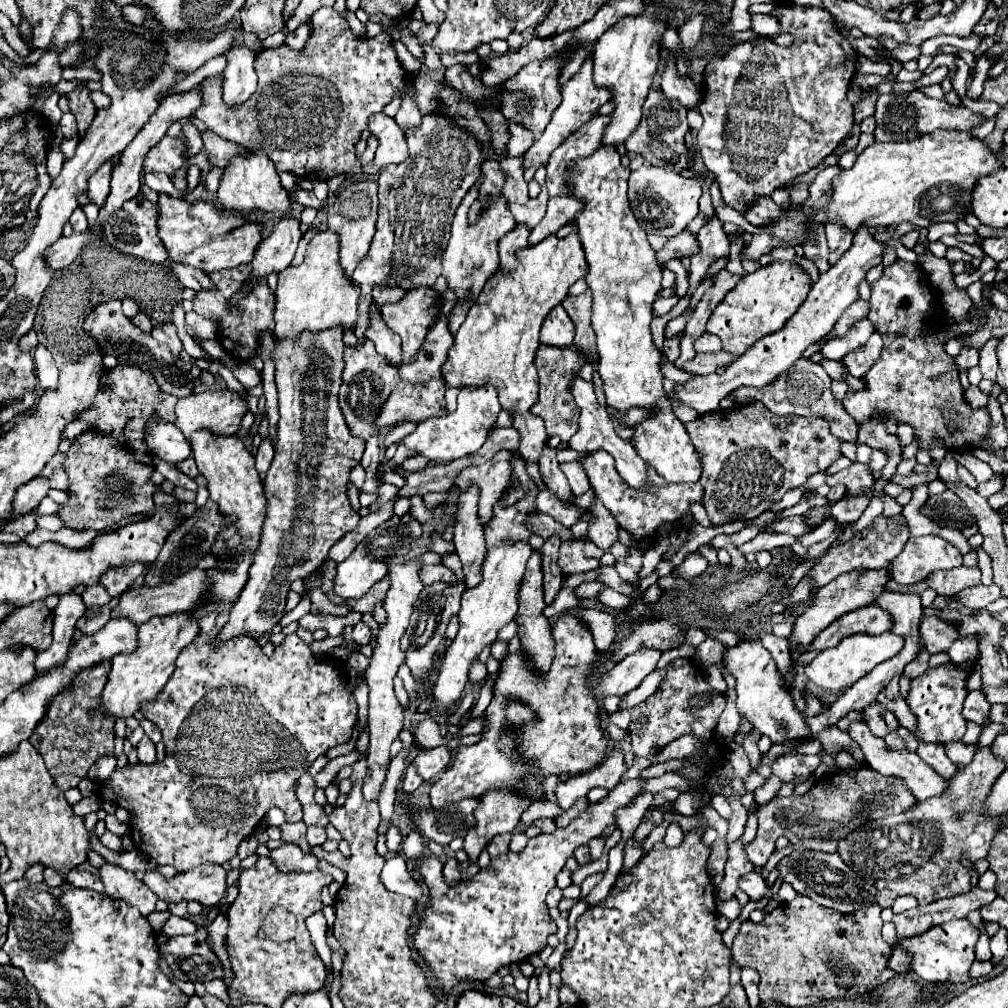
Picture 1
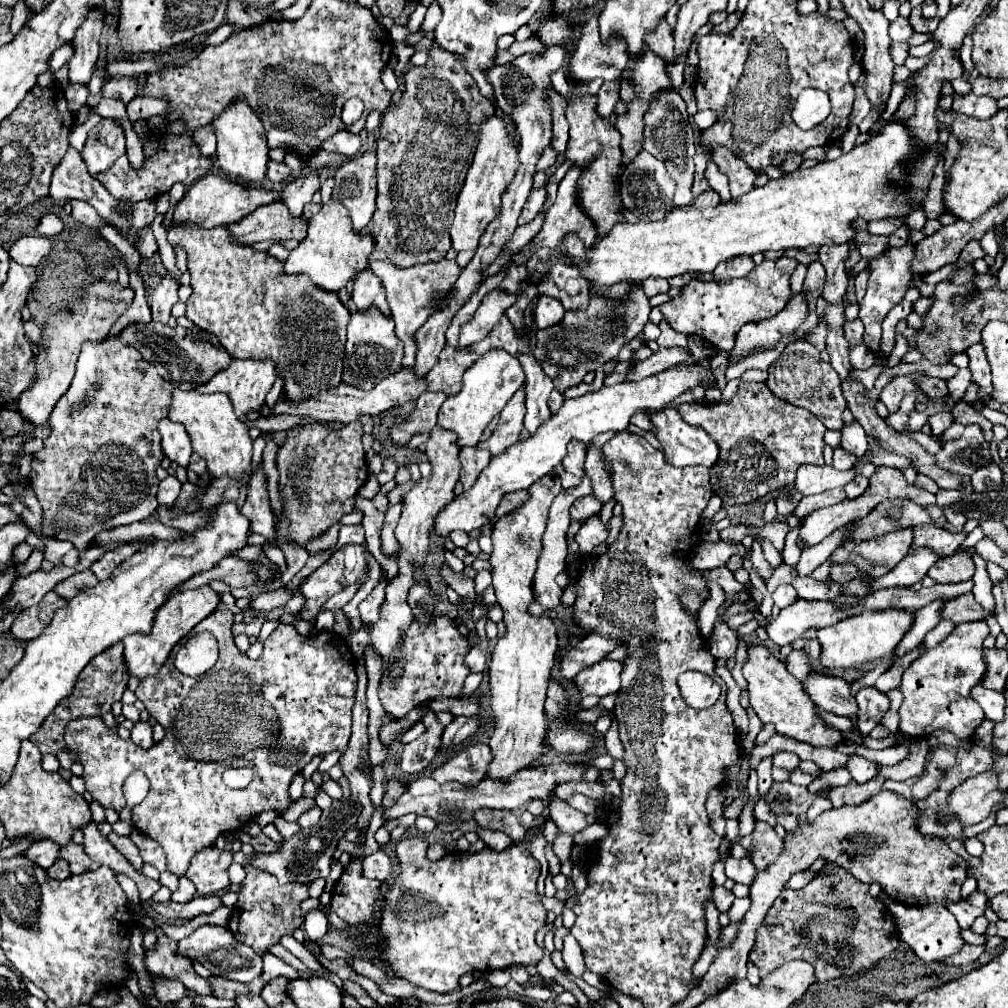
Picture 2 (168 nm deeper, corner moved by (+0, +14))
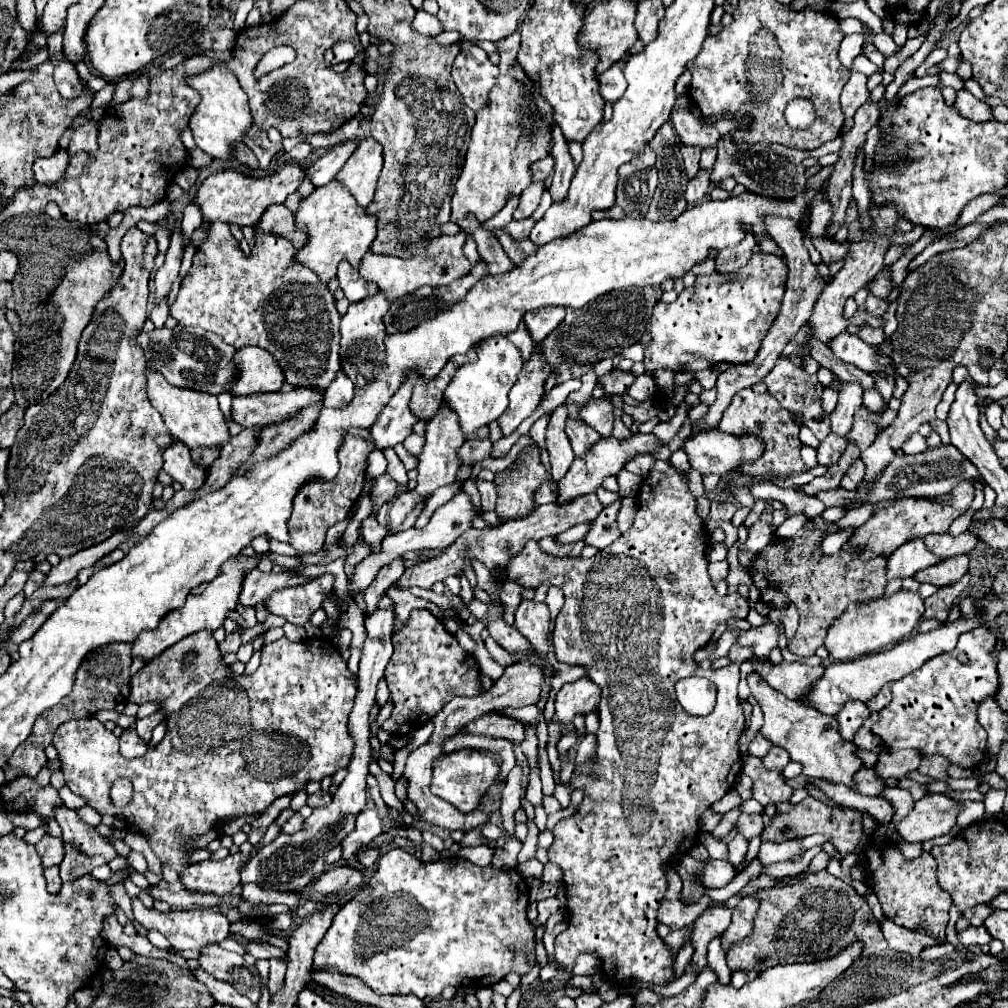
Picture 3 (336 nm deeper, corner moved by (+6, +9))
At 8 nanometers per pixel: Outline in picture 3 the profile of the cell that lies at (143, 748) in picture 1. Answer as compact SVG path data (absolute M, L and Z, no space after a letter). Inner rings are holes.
M124 730L120 736L120 752L126 758L144 756L148 750L148 744L136 734L136 730Z

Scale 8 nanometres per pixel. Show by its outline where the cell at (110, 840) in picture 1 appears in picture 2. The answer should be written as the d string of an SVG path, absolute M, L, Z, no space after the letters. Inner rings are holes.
M110 833L108 835L108 839L110 839L110 843L134 865L134 869L138 869L138 871L142 871L142 865L144 865L144 861L142 861L142 857L140 857L140 851L138 851L138 847L132 843L132 839L130 837L122 837L122 835L116 835L116 833Z

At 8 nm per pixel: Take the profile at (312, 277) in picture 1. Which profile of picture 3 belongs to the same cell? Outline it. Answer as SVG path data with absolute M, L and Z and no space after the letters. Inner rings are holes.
M336 180L316 188L310 198L300 202L296 228L304 230L308 234L308 240L300 250L296 250L294 262L300 262L302 266L316 272L324 284L336 278L336 268L342 260L358 268L376 238L376 218L360 210L356 206L356 200Z

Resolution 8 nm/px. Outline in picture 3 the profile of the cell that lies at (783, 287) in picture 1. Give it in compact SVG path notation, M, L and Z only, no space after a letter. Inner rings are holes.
M758 252L744 270L726 276L698 276L696 284L684 288L676 302L658 302L648 322L652 344L644 348L646 372L652 374L656 368L670 368L674 372L702 370L712 368L722 360L736 364L752 362L760 342L778 316L786 274L788 268L780 256Z

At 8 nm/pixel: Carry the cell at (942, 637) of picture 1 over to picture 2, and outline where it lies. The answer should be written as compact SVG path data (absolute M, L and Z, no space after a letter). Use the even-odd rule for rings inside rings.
M972 593L954 597L954 599L946 601L946 605L942 607L942 619L950 619L954 625L966 623L966 621L984 621L990 615L994 615L994 613L986 611L980 603L976 603Z

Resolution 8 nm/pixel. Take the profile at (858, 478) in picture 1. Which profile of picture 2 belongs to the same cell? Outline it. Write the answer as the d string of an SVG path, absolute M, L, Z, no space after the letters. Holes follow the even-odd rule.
M854 419L852 423L844 423L842 427L842 449L848 453L854 453L856 457L862 457L868 449L868 441L866 441L866 433L860 427L860 423Z

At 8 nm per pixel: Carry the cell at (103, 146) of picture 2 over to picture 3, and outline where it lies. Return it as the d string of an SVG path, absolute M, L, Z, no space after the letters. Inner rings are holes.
M90 120L86 126L76 128L76 134L70 140L68 154L76 156L78 152L88 152L94 154L98 152L98 122Z

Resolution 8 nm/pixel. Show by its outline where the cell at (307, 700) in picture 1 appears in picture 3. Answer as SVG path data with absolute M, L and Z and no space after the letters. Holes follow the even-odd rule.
M212 630L194 632L156 660L140 668L130 680L128 701L134 704L158 702L166 722L164 740L150 748L140 758L124 758L118 750L118 738L104 728L94 716L84 720L70 720L62 724L52 744L58 750L66 786L98 814L110 814L124 818L130 826L146 834L152 850L160 862L176 872L188 866L192 846L186 840L198 838L218 824L246 814L262 814L276 798L302 790L310 780L322 780L348 764L352 756L352 740L348 738L348 710L352 710L352 698L356 696L356 678L342 660L336 644L328 638L306 638L290 642L286 636L274 640L262 648L260 668L246 676L238 676L222 660L218 642ZM186 652L196 652L196 660L190 668L182 670L182 658ZM128 776L134 782L134 800L126 808L116 808L108 796L116 778Z

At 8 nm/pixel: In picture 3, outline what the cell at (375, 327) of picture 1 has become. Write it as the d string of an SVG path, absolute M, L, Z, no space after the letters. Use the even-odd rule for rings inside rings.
M342 262L338 266L338 280L340 280L340 288L344 290L350 302L360 302L378 292L378 286L360 278L358 270L354 270L348 262Z

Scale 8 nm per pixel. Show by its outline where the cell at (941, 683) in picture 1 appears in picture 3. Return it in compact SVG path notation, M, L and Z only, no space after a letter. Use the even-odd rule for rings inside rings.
M974 628L960 636L958 646L952 652L930 658L920 670L896 680L892 684L892 702L882 708L880 720L872 726L872 732L880 736L890 750L914 748L920 754L940 752L950 758L952 764L976 768L986 750L976 708L986 696L994 696L998 688L996 660L990 656L994 644L996 638L988 628ZM960 652L968 654L968 664L956 660L956 654Z

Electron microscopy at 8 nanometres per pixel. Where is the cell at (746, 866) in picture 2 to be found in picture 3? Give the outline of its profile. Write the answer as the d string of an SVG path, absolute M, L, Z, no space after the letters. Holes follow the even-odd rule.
M710 860L702 872L702 882L706 888L722 888L736 878L736 868L724 860Z

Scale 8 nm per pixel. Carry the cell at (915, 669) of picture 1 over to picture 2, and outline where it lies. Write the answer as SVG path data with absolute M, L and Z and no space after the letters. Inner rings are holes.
M920 649L908 651L902 659L898 659L898 661L896 661L896 663L894 663L894 665L874 683L874 687L876 687L878 691L882 691L882 693L888 693L888 691L900 687L900 679L902 679L904 669L910 667L910 663L912 663L914 659L918 659L918 655L920 655Z

